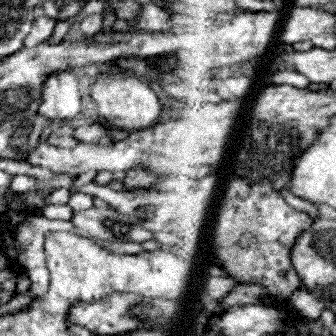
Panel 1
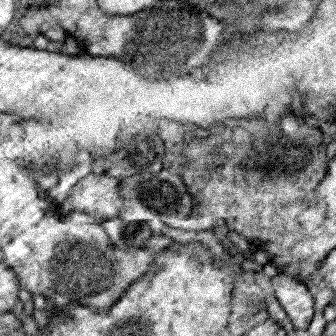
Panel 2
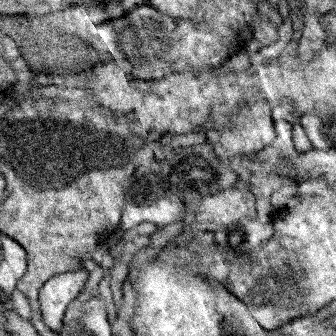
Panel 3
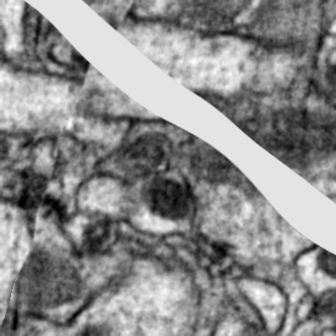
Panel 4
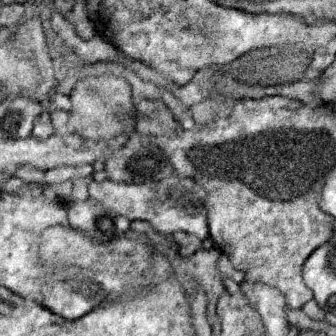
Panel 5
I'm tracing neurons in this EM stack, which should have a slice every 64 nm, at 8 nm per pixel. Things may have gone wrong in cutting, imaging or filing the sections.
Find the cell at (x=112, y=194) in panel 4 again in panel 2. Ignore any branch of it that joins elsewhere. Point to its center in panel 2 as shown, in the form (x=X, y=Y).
(x=97, y=196)

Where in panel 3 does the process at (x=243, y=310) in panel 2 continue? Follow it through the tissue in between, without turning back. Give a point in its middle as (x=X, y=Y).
(x=120, y=329)

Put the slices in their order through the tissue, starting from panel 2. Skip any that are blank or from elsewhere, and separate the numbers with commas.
2, 4, 3, 5, 1

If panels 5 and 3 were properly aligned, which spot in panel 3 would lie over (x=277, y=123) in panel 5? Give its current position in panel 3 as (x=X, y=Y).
(x=51, y=112)

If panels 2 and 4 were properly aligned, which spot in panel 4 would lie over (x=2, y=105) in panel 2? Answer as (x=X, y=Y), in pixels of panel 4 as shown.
(x=12, y=128)

